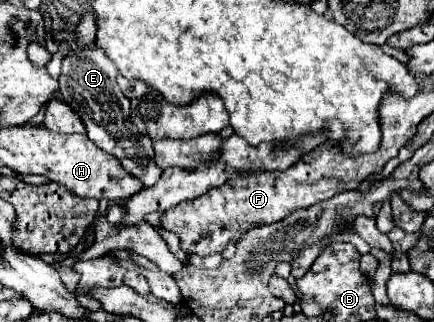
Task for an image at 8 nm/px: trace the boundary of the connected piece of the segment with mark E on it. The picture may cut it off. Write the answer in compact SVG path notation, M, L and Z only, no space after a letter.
M93 43L93 49L81 49L81 53L71 51L63 59L59 75L59 93L61 99L81 117L87 137L97 143L105 153L115 155L125 169L145 181L145 187L151 187L159 181L161 169L155 165L153 143L149 137L141 137L135 125L129 121L129 99L121 93L117 85L119 69L109 61L103 49Z

